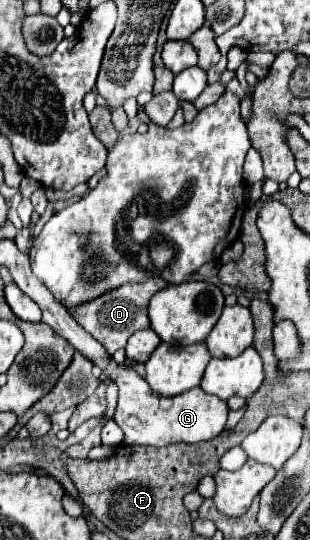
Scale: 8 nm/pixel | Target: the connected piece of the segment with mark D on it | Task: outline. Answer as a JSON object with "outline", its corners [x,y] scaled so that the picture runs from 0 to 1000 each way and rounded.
{"outline":[[[481,513],[455,524],[403,524],[390,531],[371,531],[332,546],[319,546],[313,554],[268,561],[255,569],[223,572],[223,580],[235,583],[235,591],[294,620],[306,624],[345,650],[345,657],[365,657],[371,650],[397,646],[410,628],[448,613],[448,609],[474,609],[481,606],[481,587],[474,587],[474,565],[481,554],[539,531],[539,520],[526,520],[519,513]]]}

